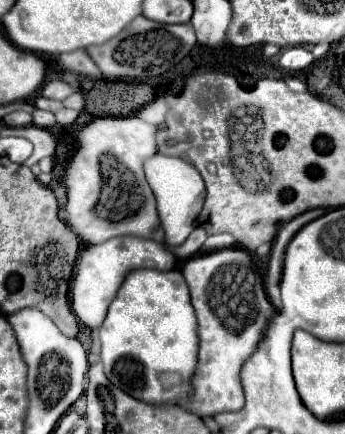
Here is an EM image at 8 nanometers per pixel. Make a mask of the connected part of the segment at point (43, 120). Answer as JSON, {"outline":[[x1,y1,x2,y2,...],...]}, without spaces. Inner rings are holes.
{"outline":[[35,109,31,117,33,117,33,123,35,123,35,125,39,125,39,127,45,127,45,129,55,125,55,115,53,115,53,113,49,113,49,111]]}

